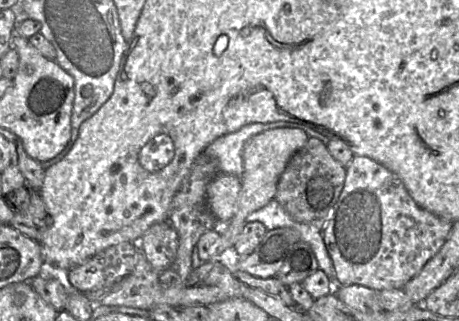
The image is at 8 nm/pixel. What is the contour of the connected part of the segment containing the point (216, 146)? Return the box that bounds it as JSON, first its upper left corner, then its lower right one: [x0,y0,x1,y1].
[203,121,327,178]

